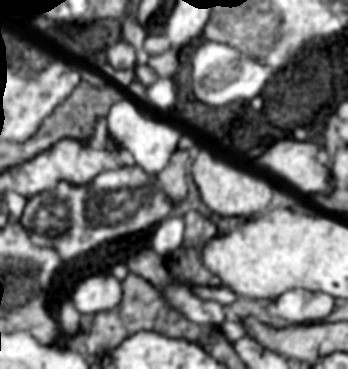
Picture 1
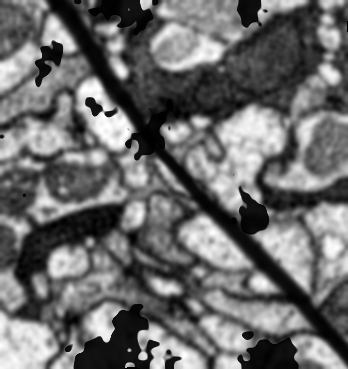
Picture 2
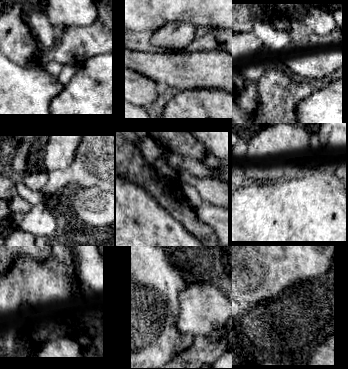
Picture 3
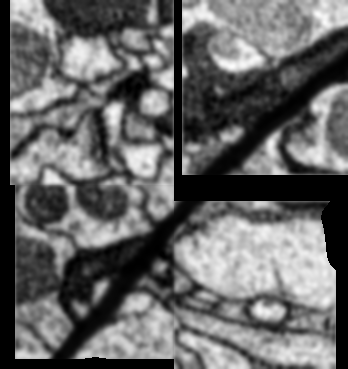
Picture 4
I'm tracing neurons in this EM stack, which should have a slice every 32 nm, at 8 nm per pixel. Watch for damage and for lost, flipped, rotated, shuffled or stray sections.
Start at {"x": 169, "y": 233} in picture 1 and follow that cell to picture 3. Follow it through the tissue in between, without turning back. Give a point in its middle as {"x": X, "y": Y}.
{"x": 249, "y": 100}

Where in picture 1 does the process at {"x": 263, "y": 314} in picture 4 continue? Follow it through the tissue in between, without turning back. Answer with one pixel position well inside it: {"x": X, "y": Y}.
{"x": 299, "y": 307}

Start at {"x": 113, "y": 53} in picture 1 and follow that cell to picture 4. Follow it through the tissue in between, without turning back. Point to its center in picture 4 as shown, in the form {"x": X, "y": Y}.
{"x": 135, "y": 38}

